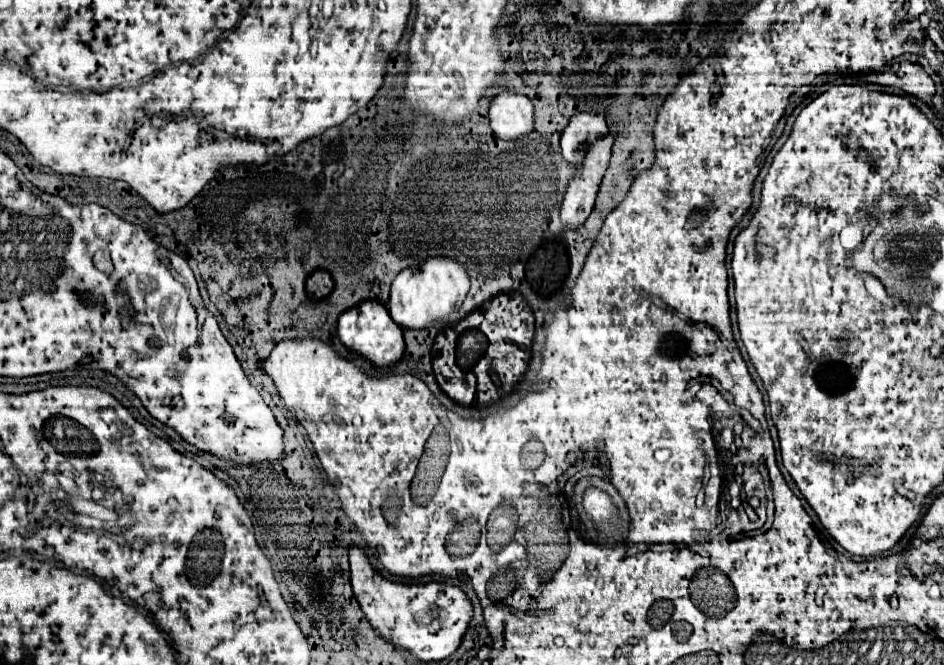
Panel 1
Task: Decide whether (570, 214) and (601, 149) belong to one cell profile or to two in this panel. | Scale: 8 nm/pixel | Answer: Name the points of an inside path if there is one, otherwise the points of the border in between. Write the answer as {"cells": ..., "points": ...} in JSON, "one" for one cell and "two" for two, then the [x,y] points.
{"cells":"one","points":[[584,186]]}

